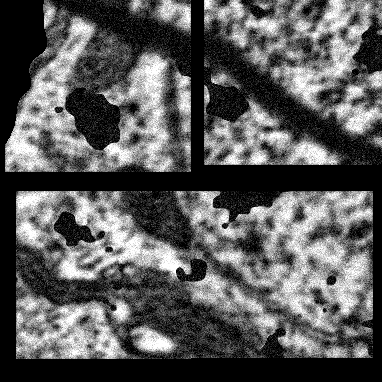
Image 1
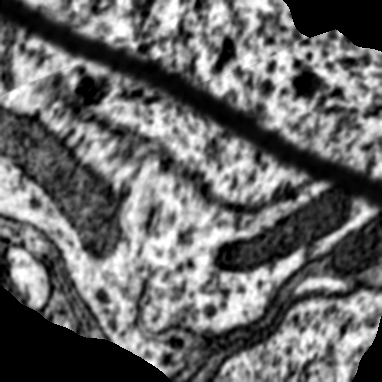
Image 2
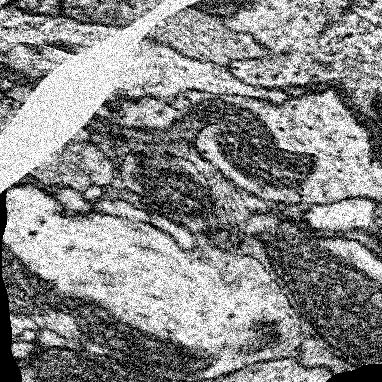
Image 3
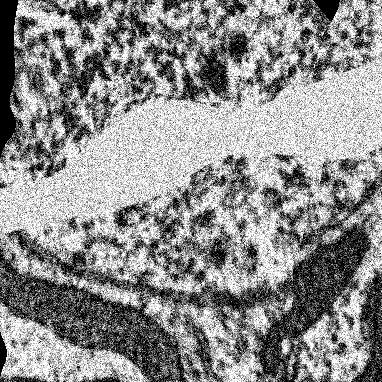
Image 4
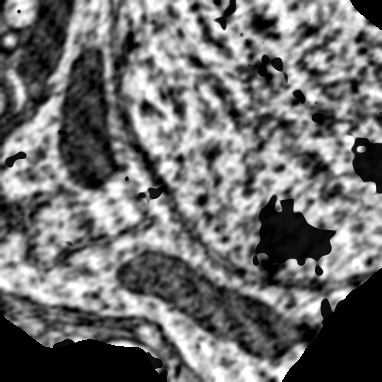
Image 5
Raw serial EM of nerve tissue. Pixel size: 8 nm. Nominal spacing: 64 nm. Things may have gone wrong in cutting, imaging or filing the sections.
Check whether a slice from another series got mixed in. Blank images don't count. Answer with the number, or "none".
3

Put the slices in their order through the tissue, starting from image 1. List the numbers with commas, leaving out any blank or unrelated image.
1, 4, 5, 2

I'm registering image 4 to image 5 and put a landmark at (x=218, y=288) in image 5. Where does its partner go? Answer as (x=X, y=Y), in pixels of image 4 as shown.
(x=100, y=300)

